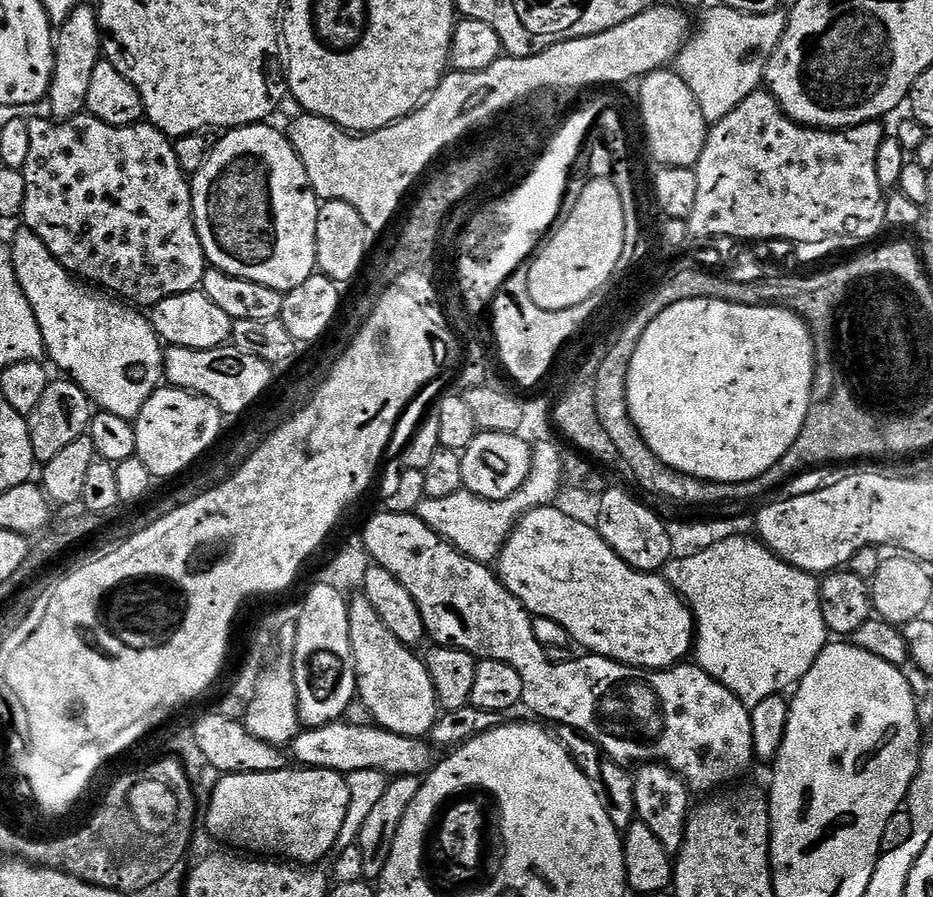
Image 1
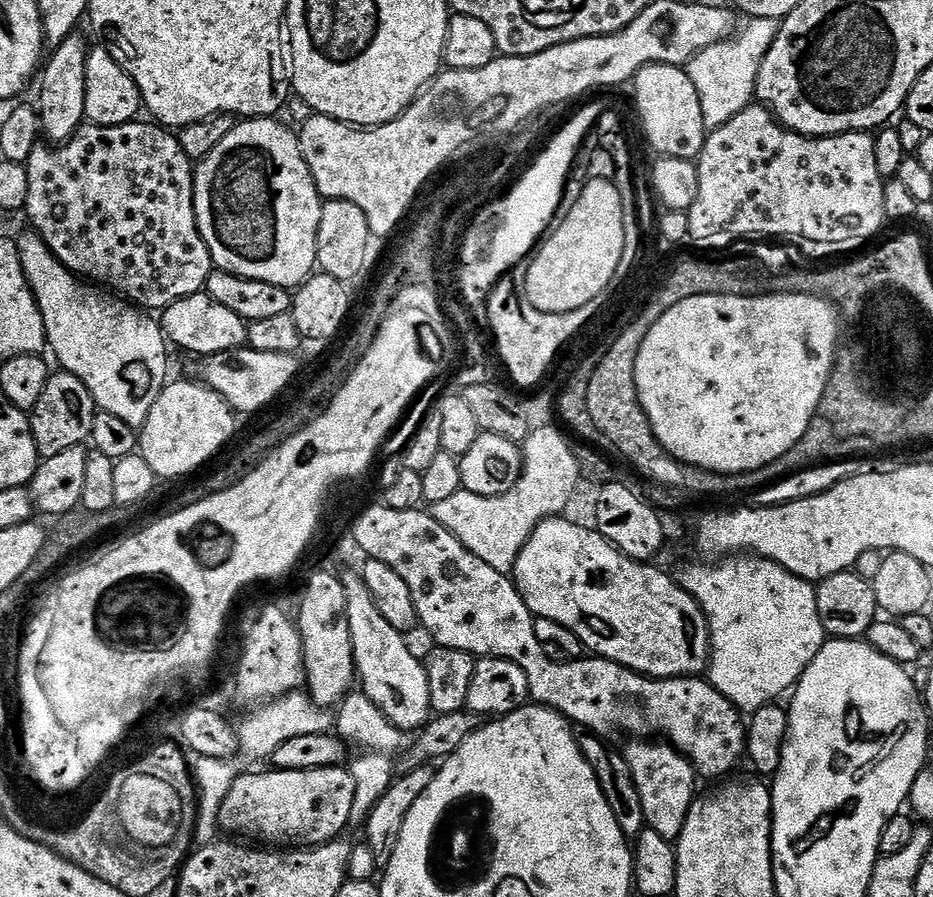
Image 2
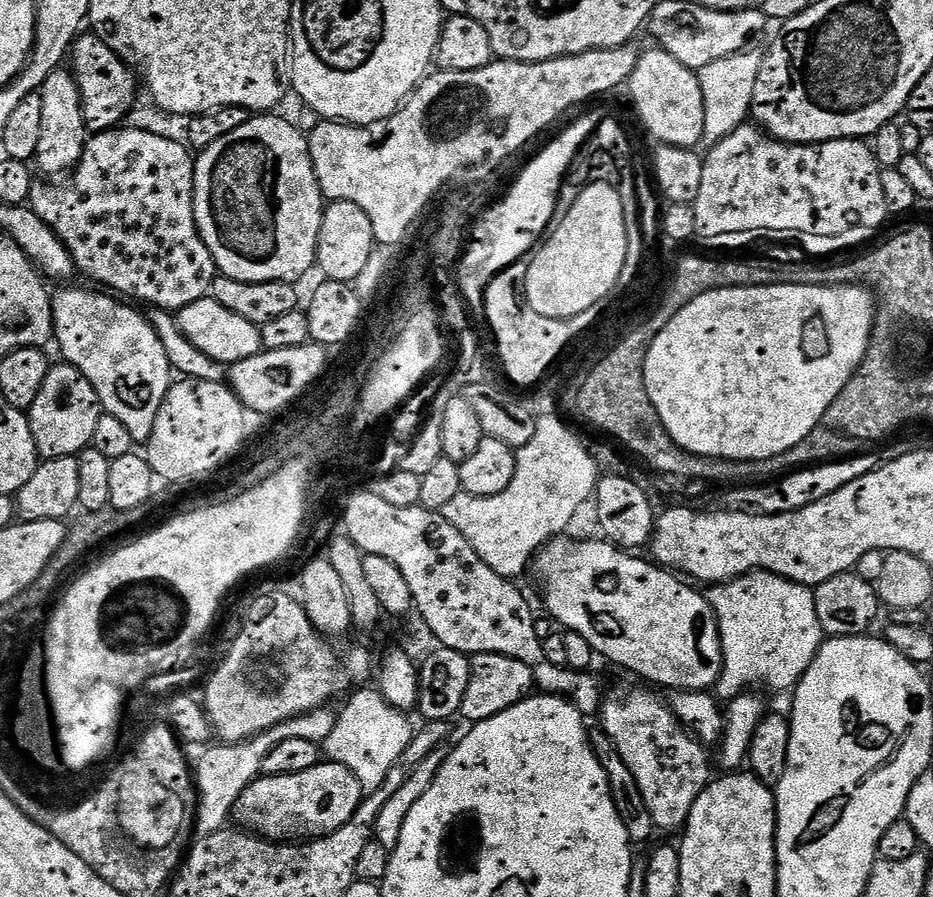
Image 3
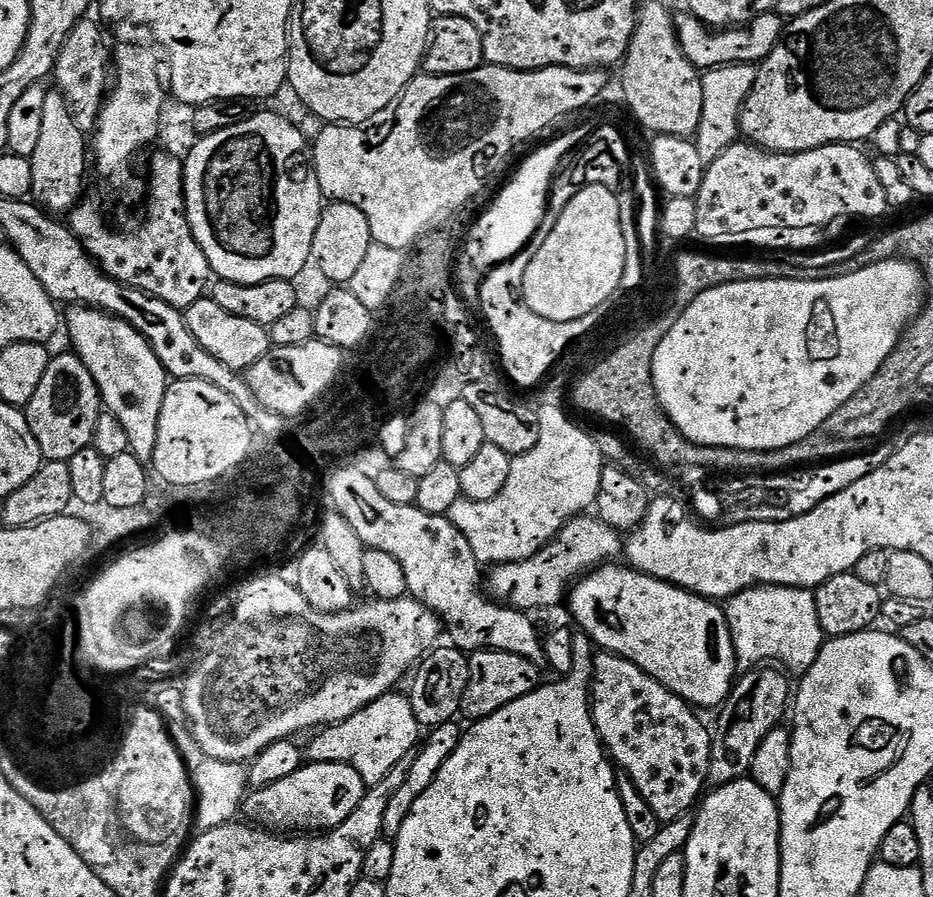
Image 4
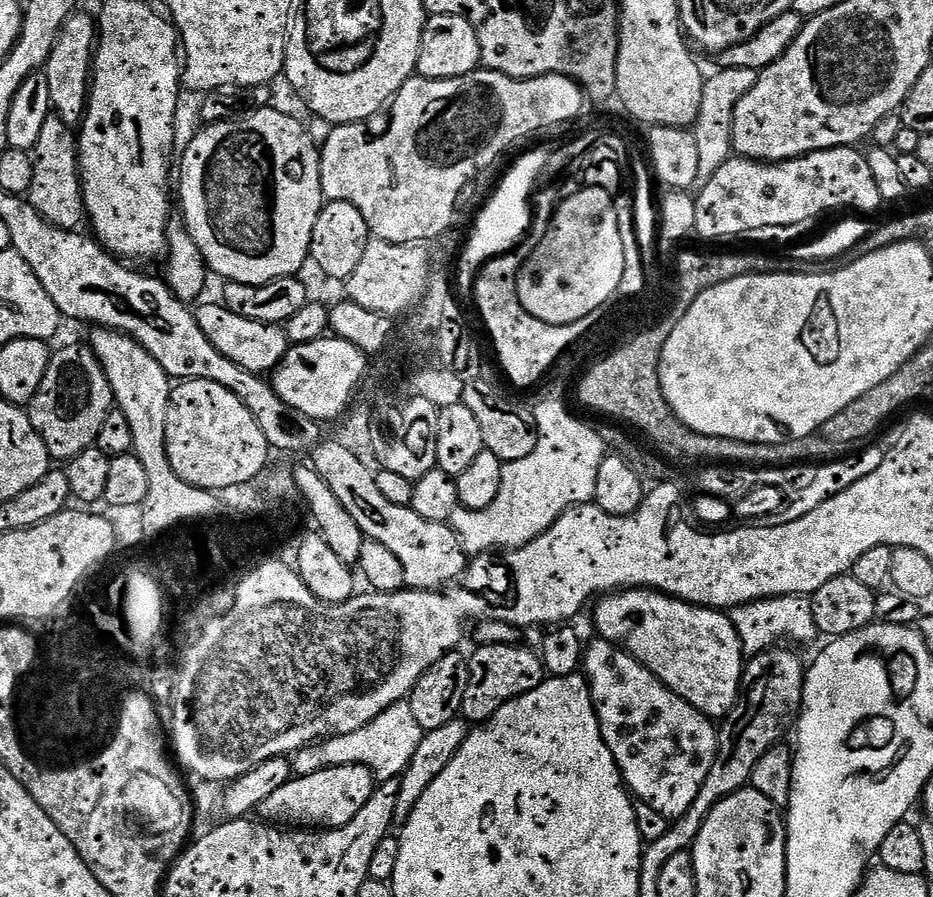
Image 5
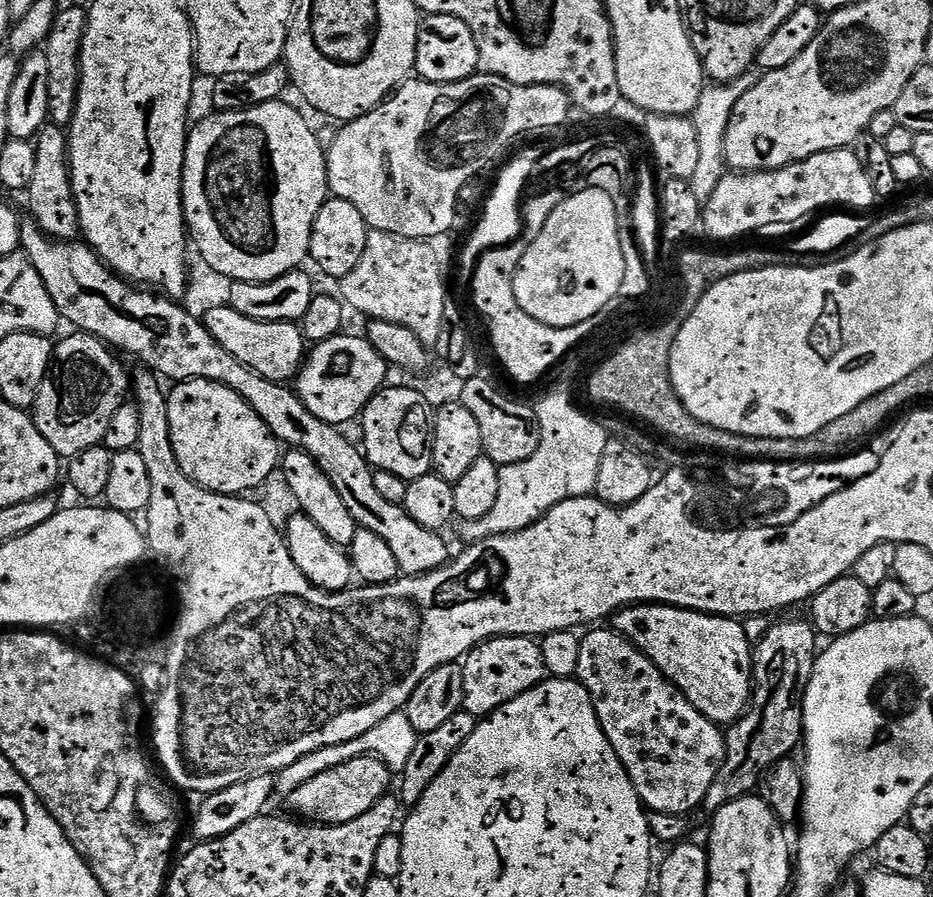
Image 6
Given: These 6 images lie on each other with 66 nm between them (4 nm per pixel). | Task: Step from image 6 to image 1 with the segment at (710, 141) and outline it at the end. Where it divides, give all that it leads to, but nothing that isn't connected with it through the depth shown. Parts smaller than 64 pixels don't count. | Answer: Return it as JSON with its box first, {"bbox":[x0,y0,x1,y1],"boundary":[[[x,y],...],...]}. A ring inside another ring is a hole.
{"bbox":[674,6,788,125],"boundary":[[[713,6],[704,16],[700,29],[691,33],[690,39],[685,44],[679,56],[674,61],[674,70],[690,86],[694,98],[698,98],[698,106],[702,106],[702,114],[707,118],[709,125],[714,125],[738,102],[742,102],[751,92],[757,91],[764,84],[766,66],[778,46],[782,42],[782,34],[788,25],[788,12],[781,10],[774,14],[742,14],[738,10],[730,10]]]}

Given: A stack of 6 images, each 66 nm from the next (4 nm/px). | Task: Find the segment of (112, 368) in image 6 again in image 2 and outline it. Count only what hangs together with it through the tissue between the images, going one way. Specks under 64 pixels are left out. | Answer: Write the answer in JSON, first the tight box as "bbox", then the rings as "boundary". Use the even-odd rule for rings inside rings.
{"bbox":[30,371,97,460],"boundary":[[[53,371],[46,382],[46,390],[42,390],[42,398],[38,398],[30,413],[34,446],[41,460],[54,458],[54,454],[62,454],[62,450],[70,450],[70,446],[84,444],[92,435],[97,411],[94,398],[82,381],[69,372]]]}

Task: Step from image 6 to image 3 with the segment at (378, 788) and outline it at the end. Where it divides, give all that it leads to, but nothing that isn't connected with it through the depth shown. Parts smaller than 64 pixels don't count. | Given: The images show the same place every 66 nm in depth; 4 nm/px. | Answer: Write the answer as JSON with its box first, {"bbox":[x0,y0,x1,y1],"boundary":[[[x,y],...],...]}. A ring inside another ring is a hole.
{"bbox":[234,762,366,842],"boundary":[[[321,762],[310,770],[284,776],[261,775],[238,798],[234,820],[241,829],[273,842],[307,842],[329,836],[358,810],[366,793],[344,764]]]}

